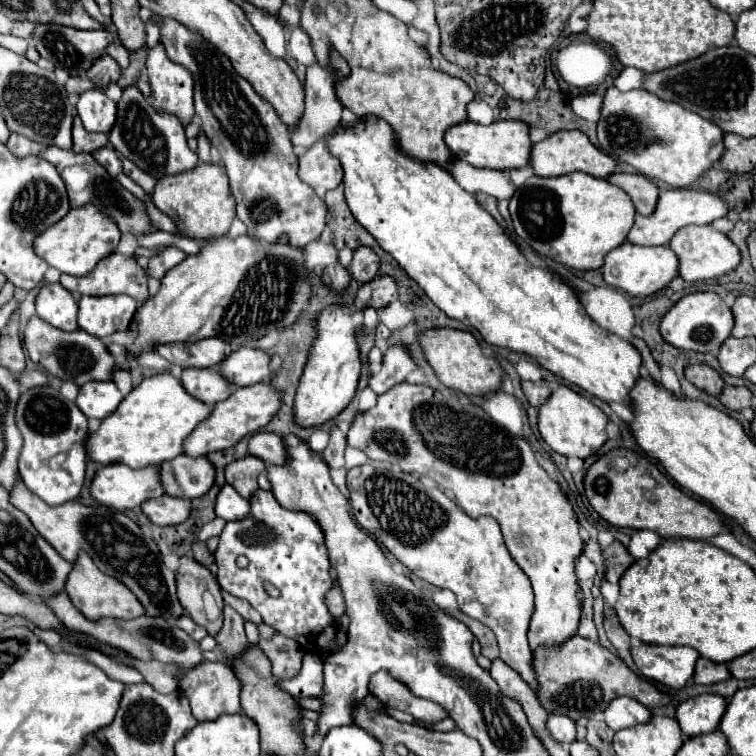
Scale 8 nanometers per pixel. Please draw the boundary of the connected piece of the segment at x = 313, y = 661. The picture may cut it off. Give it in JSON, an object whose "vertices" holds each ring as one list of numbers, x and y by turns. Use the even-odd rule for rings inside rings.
{"vertices":[[306,653,300,673,288,681,282,681,280,687,294,697,320,697,322,695,322,661,318,653]]}

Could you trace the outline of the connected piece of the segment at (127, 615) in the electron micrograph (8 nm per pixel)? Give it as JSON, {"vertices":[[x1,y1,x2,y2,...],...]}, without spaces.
{"vertices":[[82,551,78,555,78,559,74,561,74,569,70,571,70,575,66,579,66,591,70,595,70,601,76,605,76,609,80,609,88,619,96,619,96,617,132,619,132,617,140,617,144,613,144,607,140,605,136,595,126,585,122,585,118,579,98,571,94,561]]}

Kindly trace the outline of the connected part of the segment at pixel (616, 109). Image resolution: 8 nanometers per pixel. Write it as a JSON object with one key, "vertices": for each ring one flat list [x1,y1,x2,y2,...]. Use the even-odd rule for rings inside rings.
{"vertices":[[610,87,604,93,604,105,598,121,598,141,602,151,614,157,616,161,624,161,636,167,638,173,642,173,648,179,660,179,672,187,692,185,704,171,716,165,720,153,724,153,722,137,722,129,718,129,718,125,712,125,712,121,704,121,700,115,686,111,676,103,660,101,658,97,652,97,652,93,644,93,642,89,622,93,616,87]]}

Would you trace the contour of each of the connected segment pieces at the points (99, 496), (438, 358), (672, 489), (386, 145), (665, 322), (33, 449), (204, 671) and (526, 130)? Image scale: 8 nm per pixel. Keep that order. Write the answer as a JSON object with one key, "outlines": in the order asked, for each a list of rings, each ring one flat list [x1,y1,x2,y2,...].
{"outlines":[[[122,463,100,467,92,481,90,491,98,503,118,511,136,509,144,501,164,495,158,465,130,469,128,465]],[[436,327,436,329,422,331,418,335,418,343,420,343,420,349,422,349,426,361,434,369,436,377,446,387,458,389,464,395,484,395,484,393,500,389,502,367,496,359,488,359,482,353,478,341,474,339,472,333,450,329,450,327]],[[616,449,600,457,584,479,590,505,614,527,650,529,664,539,712,539,728,531,726,521,702,501,686,495,648,459,628,449]],[[370,117,366,121,354,121,354,127,352,129,344,129,340,127,338,133,334,133,330,139,328,139,328,147,330,147,330,153,334,157,340,159,342,163,342,169,344,169,344,197,346,197,346,203,354,215,354,219,378,241,378,245,390,253,398,265,420,285,420,289,452,319,458,319,458,321,464,321,468,325,472,325,486,343,490,345,496,345,496,347,502,347,502,349,510,349,510,351,516,351,516,353,524,353,528,357,532,357,540,367,548,369,550,373,554,373,556,377,560,379,566,379,574,385,578,385,580,389,600,397,602,401,618,401,618,403,624,403,624,405,630,405,630,397,628,397,628,391,634,387,634,383,638,381,640,377,640,365,642,365,642,357,640,353,624,339,620,337,612,337,612,333,600,329,586,313,584,313,584,307,580,305,580,301,576,301,576,293,566,285,566,283,560,283,552,277,552,273,548,269,540,269,540,267,532,267,528,265,528,261,524,259,524,255,518,251,518,247,510,241,510,237,502,231,502,227,494,221,494,217,484,211,476,199,466,193,456,181,454,177,444,171,442,167,438,165,422,165,418,161,412,161,410,157,406,157,404,153,400,155,398,153,398,145,394,141,394,133,392,129,388,127,388,123,376,119,376,117]],[[716,293,684,295,660,321,660,335,666,343,686,351,716,351,734,327,732,311]],[[36,387,22,393,16,407,16,425,24,437,18,459,18,471,24,485,48,505,78,499,86,477,88,423,76,403,62,397,56,387]],[[204,661,196,665,196,669,188,671,188,675,180,681,180,691,188,697,192,715,198,721,212,721,222,713,240,713,240,681,234,671,222,661]],[[466,121,464,125,454,125,452,129,448,129,444,141,460,161,466,161,474,167,510,171,530,165,532,141,530,141,530,127,524,121,498,121,492,125,478,125]]]}

